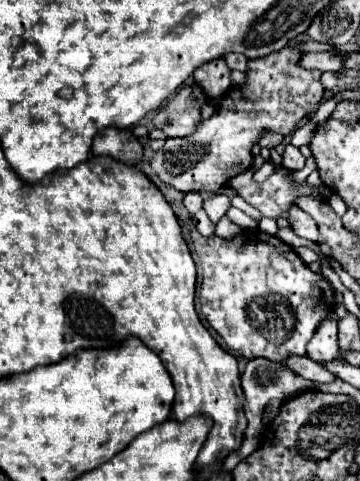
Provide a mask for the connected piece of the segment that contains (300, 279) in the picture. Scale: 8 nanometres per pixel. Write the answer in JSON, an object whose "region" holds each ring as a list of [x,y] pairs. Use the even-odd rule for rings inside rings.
{"region":[[[192,230],[192,244],[204,276],[200,290],[202,314],[230,350],[248,360],[262,356],[276,362],[284,362],[288,356],[306,354],[306,344],[316,334],[316,326],[320,326],[334,308],[334,290],[322,274],[312,272],[294,248],[284,244],[278,236],[264,234],[262,230],[246,230],[234,240],[222,240],[218,236],[204,238],[198,230]]]}

